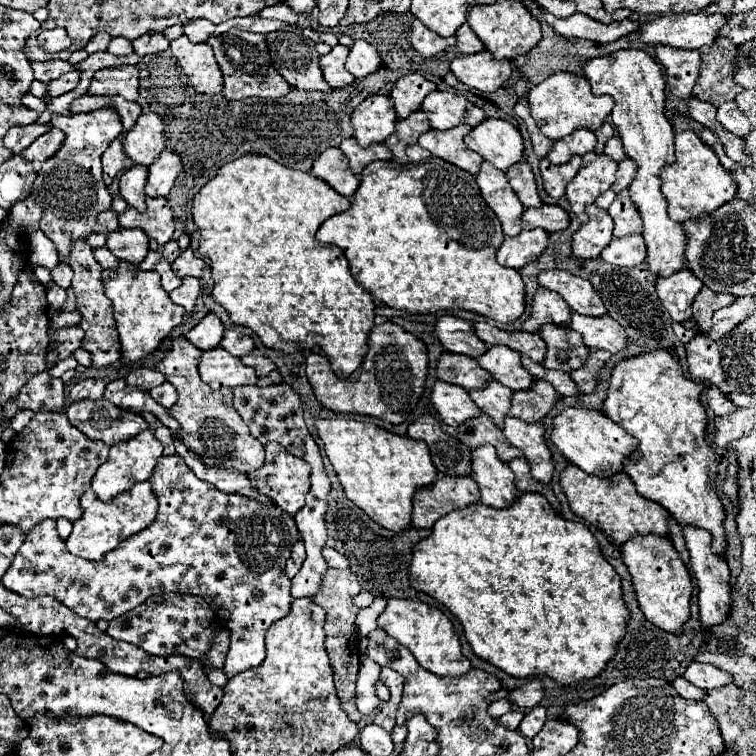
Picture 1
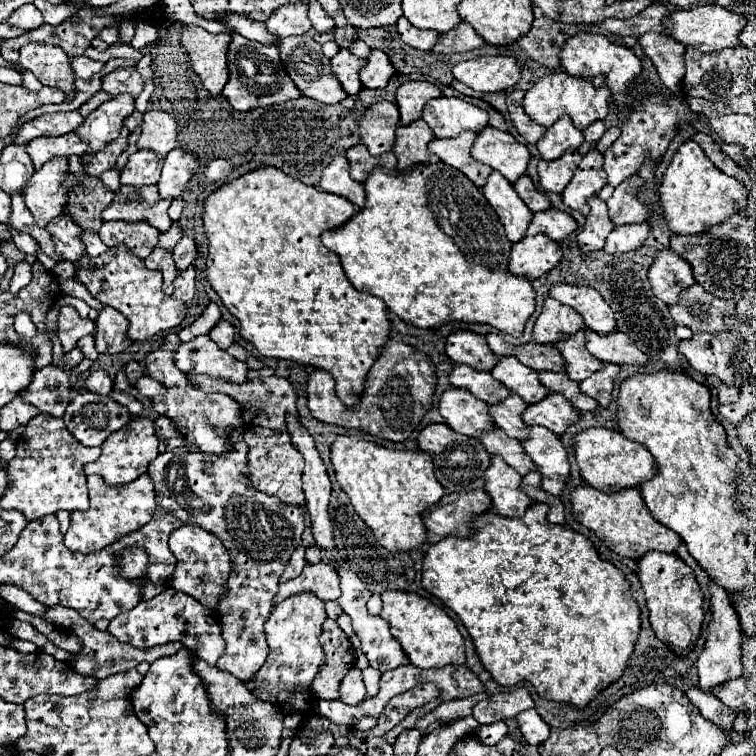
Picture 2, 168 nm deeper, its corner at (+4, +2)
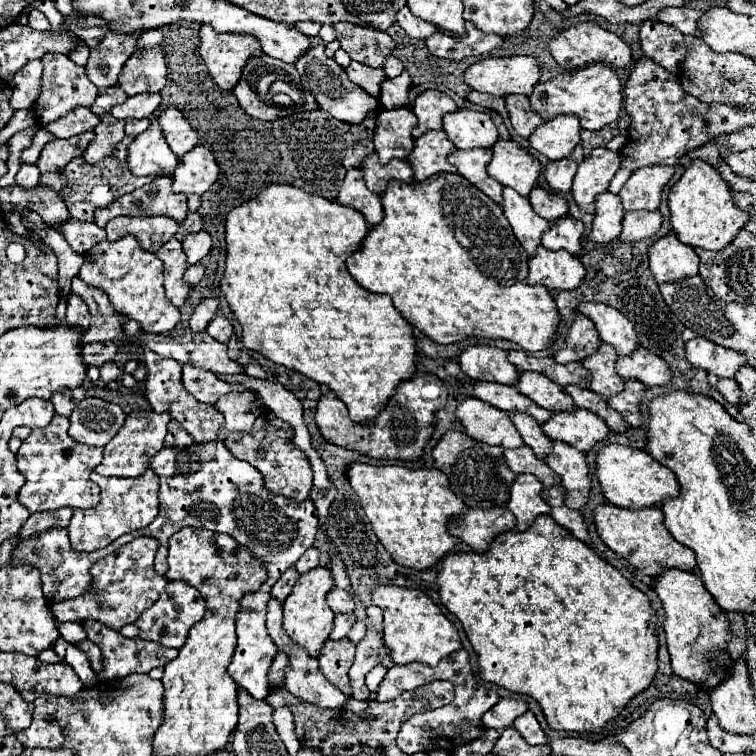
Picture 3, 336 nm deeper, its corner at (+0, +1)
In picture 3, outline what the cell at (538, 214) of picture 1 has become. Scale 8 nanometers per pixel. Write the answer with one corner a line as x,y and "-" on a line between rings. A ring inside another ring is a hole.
562,216
550,224
546,234
542,234
542,246
548,250
568,250
570,254
580,254
580,238
584,224
576,218

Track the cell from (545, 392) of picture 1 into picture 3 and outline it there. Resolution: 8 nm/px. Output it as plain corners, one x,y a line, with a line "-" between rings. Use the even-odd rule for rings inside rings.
576,408
574,412
554,412
542,430
552,440
562,440
580,452
590,450
598,440
604,440
610,432
606,422
596,414

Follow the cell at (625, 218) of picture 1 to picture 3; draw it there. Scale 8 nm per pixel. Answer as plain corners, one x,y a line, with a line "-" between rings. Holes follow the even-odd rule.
648,166
632,172
620,190
620,200
626,212
658,210
664,184
672,178
674,166

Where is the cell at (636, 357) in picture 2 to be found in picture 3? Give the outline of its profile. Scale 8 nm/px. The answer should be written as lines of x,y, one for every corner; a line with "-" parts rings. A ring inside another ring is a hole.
638,348
634,354
626,354
626,358
618,356
616,372
622,378
636,378
646,386
664,386
670,380
666,362
646,348

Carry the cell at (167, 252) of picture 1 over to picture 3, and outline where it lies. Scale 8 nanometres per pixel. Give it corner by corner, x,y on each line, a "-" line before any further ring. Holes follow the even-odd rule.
190,212
184,222
180,224
178,232
176,232
176,238
182,242
186,238
186,234
192,234
192,232
198,232
202,228
202,218
196,214
196,212

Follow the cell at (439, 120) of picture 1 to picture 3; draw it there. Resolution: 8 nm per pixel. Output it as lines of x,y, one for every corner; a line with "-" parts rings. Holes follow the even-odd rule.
456,110
444,114
442,128
456,148
492,148
498,140
498,130
486,112

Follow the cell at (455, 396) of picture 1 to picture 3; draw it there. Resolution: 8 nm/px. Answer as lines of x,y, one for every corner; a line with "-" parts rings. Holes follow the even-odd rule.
462,400
456,408
456,418
462,422
464,432
478,442
502,444
504,448
518,448
524,444
508,414
482,400

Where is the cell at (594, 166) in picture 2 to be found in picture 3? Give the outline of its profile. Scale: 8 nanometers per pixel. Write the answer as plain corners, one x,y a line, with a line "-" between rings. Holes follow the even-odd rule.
596,148
588,158
584,158
572,184
574,200
582,212
594,214
594,198
608,190
608,184
618,168
620,154
606,148

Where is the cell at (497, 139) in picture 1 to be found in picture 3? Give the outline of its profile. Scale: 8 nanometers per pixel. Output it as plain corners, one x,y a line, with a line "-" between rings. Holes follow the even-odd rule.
500,138
492,146
488,174
494,176
500,184
514,188
522,196
526,196
536,186
540,168
540,160
514,140

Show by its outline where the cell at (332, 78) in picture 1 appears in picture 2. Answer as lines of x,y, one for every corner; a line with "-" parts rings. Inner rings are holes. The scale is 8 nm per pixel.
340,49
340,53
332,59
332,71
338,75
342,89
348,95
356,95
362,89
360,83
360,69
366,65
366,59
352,55
348,49

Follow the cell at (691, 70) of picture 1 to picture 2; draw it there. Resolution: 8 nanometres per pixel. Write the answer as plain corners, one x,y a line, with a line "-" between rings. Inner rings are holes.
644,33
638,37
638,43
654,63
662,79
662,87
680,95
680,81
684,77
684,45
664,33

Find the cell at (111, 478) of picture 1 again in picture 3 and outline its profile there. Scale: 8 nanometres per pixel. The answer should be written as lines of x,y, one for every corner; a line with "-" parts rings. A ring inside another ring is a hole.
164,412
130,414
122,430
104,446
104,460
100,466
94,468
94,472
102,476
140,476
142,472
146,472
150,466
150,458
162,450
168,422
170,422
170,414

